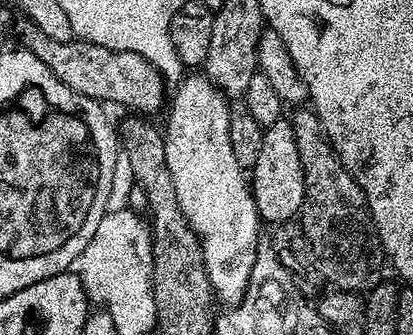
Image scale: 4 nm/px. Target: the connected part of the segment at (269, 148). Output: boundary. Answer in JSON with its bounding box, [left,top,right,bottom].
[251,120,304,224]

